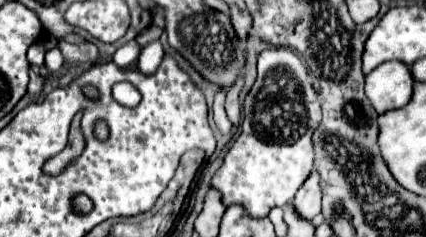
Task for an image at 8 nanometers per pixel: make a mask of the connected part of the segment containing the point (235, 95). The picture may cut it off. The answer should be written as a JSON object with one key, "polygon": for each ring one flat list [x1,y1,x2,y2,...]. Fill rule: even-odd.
{"polygon":[[240,75,240,79,228,89,226,93,226,113,228,113,228,119,232,121,232,125,239,126,241,122,241,109,242,106,239,103,239,95,244,85,244,77]]}

